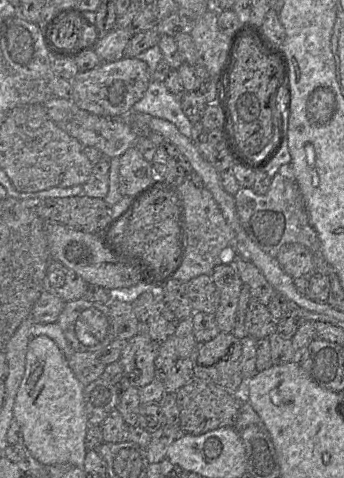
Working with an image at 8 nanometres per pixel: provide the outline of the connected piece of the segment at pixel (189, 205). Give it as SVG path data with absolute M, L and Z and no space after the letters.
M187 179L176 191L181 206L182 259L172 279L188 282L199 275L211 275L218 265L233 265L238 254L237 238L210 191L196 187Z

